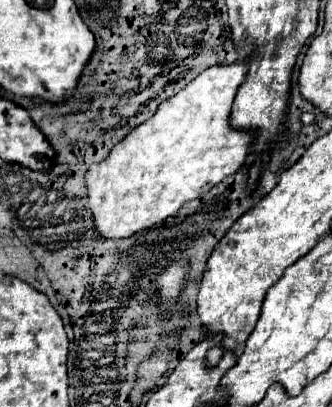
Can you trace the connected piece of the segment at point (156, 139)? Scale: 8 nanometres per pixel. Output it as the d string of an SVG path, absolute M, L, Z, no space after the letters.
M244 62L212 66L204 70L178 94L164 100L152 118L142 122L122 142L118 142L106 160L90 166L84 182L86 182L88 210L92 212L96 228L94 234L98 236L98 240L126 238L138 232L146 232L154 226L160 226L166 222L166 218L174 218L186 202L200 198L202 194L210 192L218 182L222 182L226 176L238 172L238 168L244 164L254 144L252 132L246 130L236 132L230 128L232 100L244 76L246 76Z

